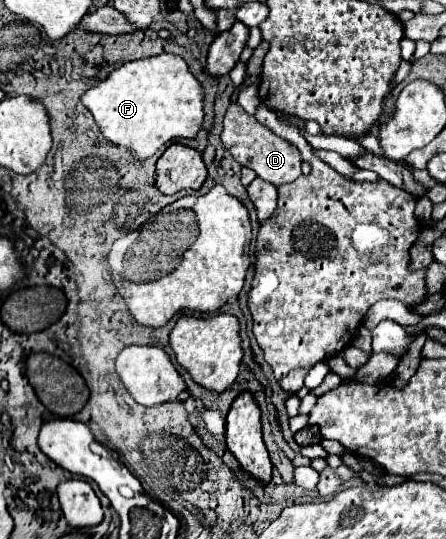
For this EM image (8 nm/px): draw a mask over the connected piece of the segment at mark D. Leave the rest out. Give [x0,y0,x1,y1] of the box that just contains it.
[221,104,301,186]

